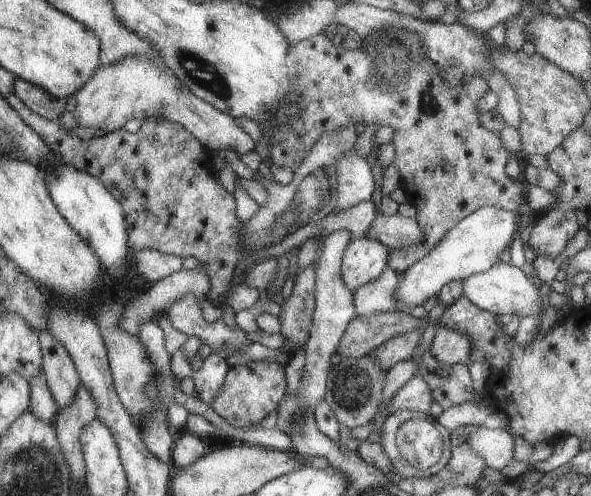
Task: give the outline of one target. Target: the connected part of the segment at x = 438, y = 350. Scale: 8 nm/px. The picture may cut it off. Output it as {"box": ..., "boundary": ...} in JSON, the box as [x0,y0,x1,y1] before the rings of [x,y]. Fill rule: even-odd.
{"box":[430,327,472,365],"boundary":[[[437,327],[430,342],[430,355],[446,365],[464,364],[470,357],[472,341],[468,335],[462,335],[448,327]]]}

